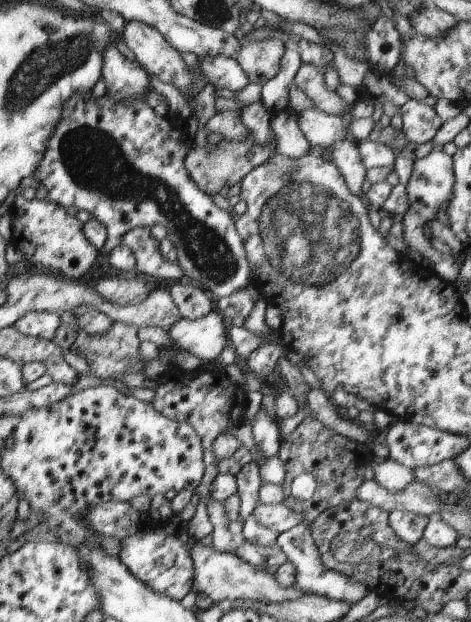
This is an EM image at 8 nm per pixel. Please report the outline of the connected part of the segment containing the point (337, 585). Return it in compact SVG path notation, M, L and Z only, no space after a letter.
M305 523L298 524L288 531L278 535L276 545L285 555L286 562L291 563L295 567L295 585L305 594L316 594L346 602L347 604L355 604L363 599L368 591L361 583L351 580L350 577L343 576L339 572L327 570L319 560L319 555L312 538L310 537L310 529Z

